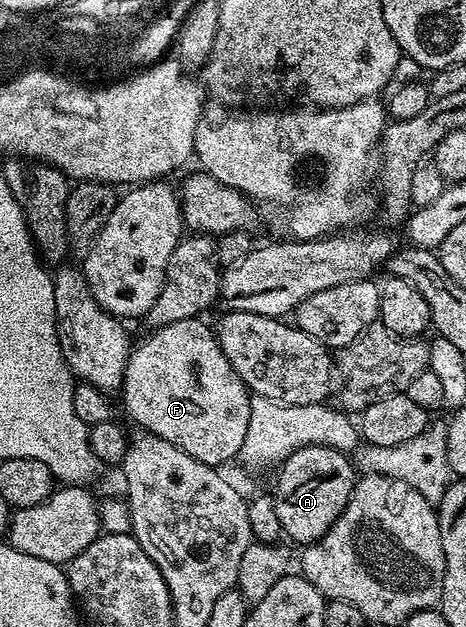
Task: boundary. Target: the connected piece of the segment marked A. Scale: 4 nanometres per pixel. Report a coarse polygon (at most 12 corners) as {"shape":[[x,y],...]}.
{"shape":[[321,444],[279,465],[274,510],[285,537],[315,544],[358,479]]}

